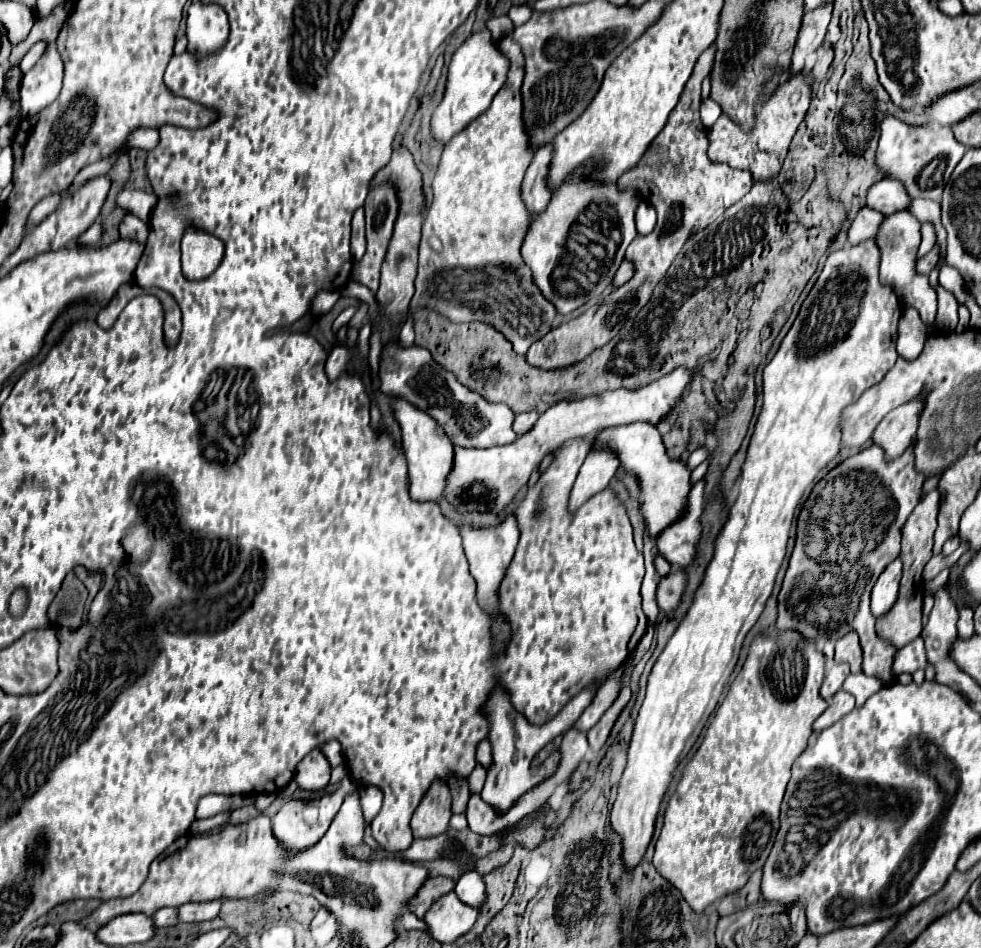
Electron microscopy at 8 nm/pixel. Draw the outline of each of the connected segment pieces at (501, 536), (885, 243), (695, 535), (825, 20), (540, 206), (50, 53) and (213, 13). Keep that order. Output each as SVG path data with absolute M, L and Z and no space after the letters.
M506 513L504 521L494 525L494 527L472 527L472 525L460 525L458 527L460 535L462 535L462 547L464 547L464 553L466 553L466 559L470 563L470 573L472 577L476 579L478 583L478 601L484 609L492 611L496 609L496 591L498 591L498 585L514 557L514 549L518 545L518 527L516 527L516 521L512 515Z
M910 211L894 213L884 219L880 225L876 243L880 247L882 259L880 259L880 281L884 285L892 285L898 299L906 307L914 307L920 313L920 319L926 325L934 325L936 321L936 291L930 287L928 277L916 273L916 251L920 245L920 223Z
M704 479L694 483L694 489L690 491L690 497L688 497L686 517L670 525L656 539L658 551L664 553L664 557L678 569L686 569L696 559L698 541L702 535L700 515L704 511L704 487L706 487Z
M826 3L814 11L808 11L802 19L802 27L798 33L798 41L794 47L794 55L792 55L792 69L790 75L800 73L804 69L804 61L810 53L814 53L824 35L826 35L826 27L830 23L830 15L832 15L832 3Z
M542 145L542 149L536 151L534 161L528 167L522 183L522 199L534 215L542 213L552 197L550 183L548 183L550 161L552 161L552 145Z
M50 43L38 63L22 77L20 107L22 117L32 117L50 105L62 89L62 59L56 43Z
M196 1L188 9L188 51L208 55L218 51L228 37L228 15L216 3Z

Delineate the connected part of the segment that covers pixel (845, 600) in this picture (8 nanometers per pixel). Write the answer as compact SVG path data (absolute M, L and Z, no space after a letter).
M872 445L844 459L838 467L834 467L824 479L816 483L814 491L800 509L796 545L790 555L782 591L778 593L778 629L794 629L808 637L808 641L816 641L824 635L828 635L830 639L840 639L848 631L856 631L862 647L862 671L870 677L882 679L882 685L892 683L894 675L890 665L894 663L894 653L898 649L890 645L890 641L876 635L876 619L870 613L870 591L882 569L886 569L886 565L900 555L900 531L922 499L924 481L926 475L916 471L914 467L914 445L910 445L894 461L886 459L882 447L878 445Z

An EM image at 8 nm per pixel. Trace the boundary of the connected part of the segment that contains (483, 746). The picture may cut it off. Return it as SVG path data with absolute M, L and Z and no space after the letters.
M482 741L482 743L478 745L476 759L478 759L478 763L480 763L484 769L488 769L488 767L492 765L492 749L490 749L490 743L488 743L488 741Z

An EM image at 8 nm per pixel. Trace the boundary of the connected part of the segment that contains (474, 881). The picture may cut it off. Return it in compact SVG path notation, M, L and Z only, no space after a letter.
M466 871L460 881L456 883L456 895L462 903L474 907L474 909L482 909L486 903L486 889L484 889L484 881L476 871Z

